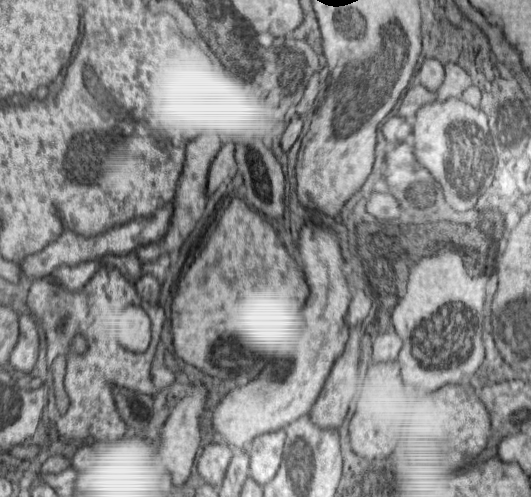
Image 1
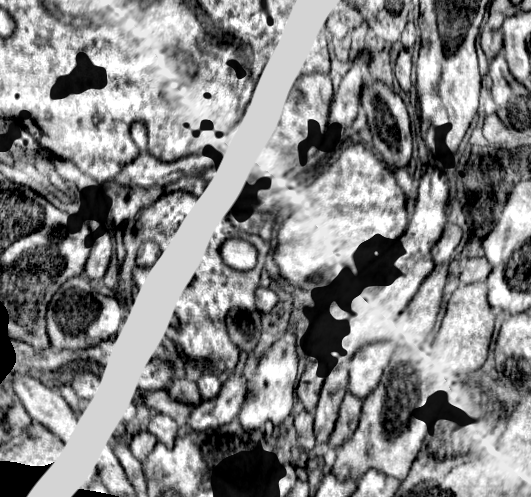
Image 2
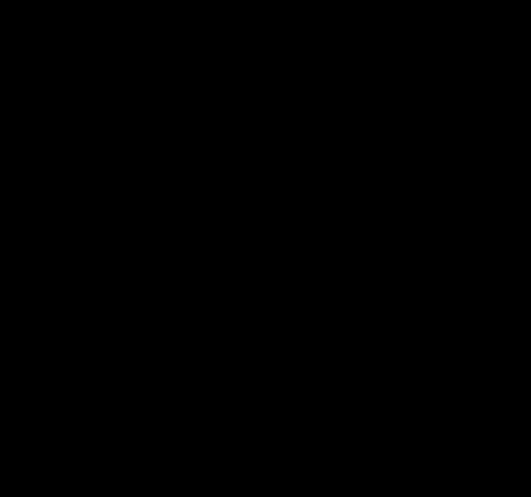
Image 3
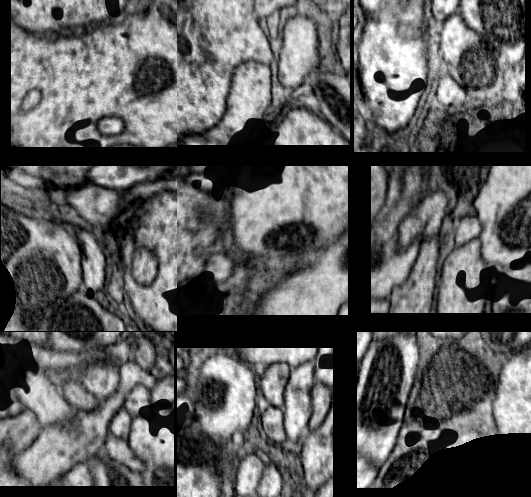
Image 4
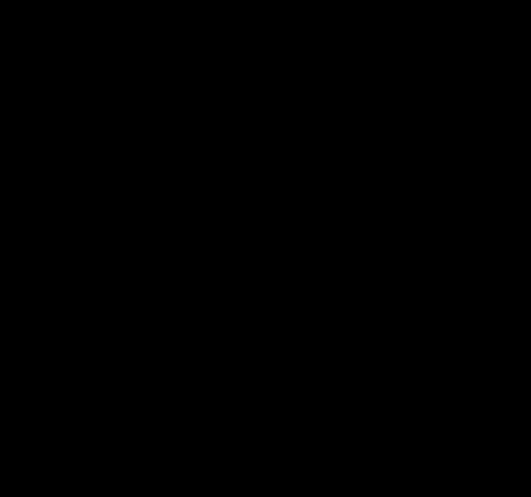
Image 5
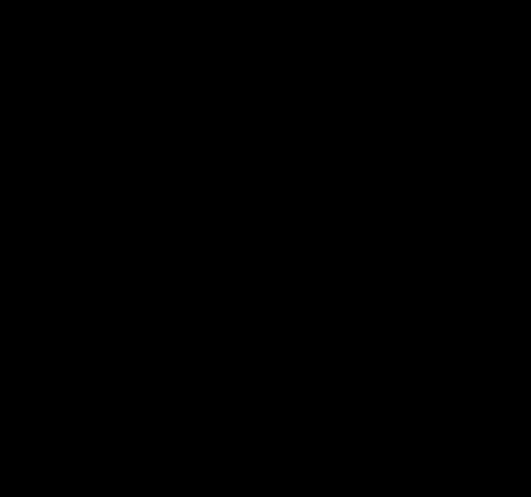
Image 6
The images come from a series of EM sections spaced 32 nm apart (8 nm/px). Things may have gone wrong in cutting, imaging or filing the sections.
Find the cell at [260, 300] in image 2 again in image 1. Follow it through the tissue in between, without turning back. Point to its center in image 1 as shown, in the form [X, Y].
[163, 377]

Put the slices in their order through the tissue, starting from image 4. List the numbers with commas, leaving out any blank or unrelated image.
4, 2, 1

